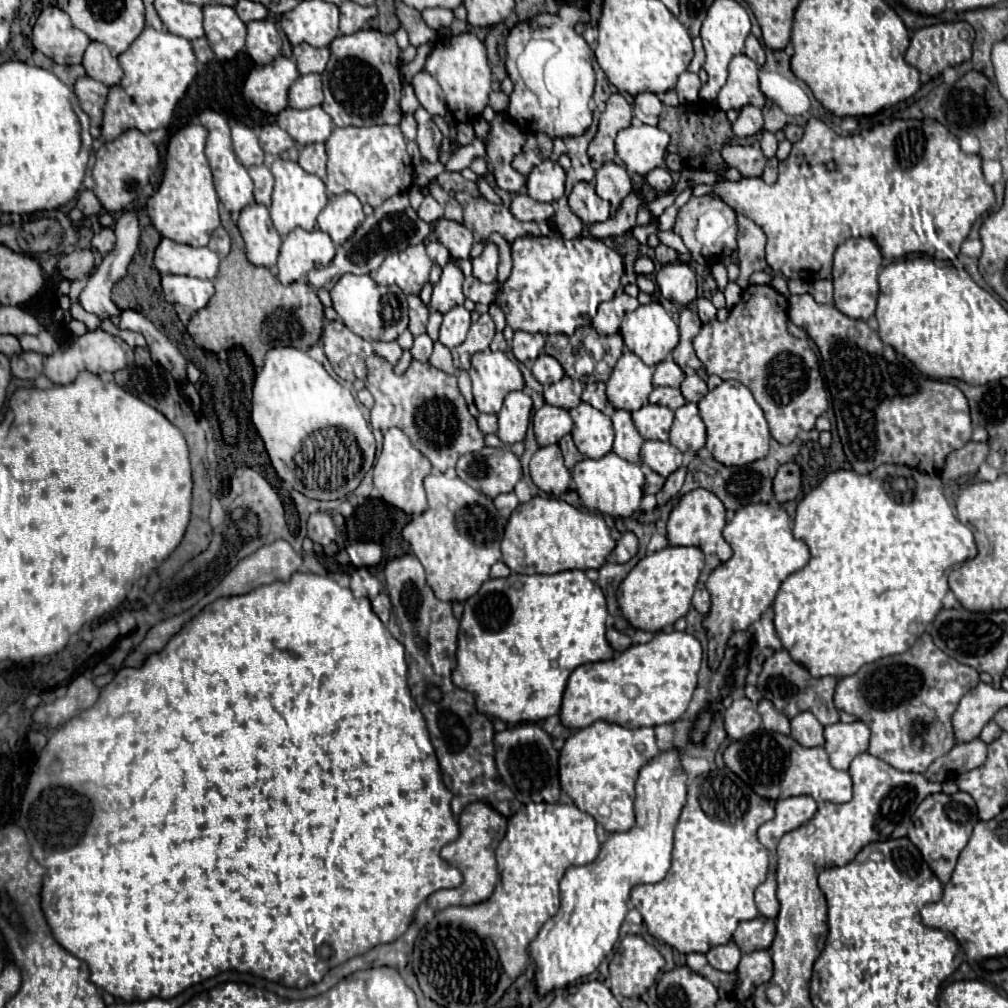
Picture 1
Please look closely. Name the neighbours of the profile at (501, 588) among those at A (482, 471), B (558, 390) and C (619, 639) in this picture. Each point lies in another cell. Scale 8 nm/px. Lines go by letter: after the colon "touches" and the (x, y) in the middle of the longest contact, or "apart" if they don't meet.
A: apart
B: apart
C: touches (608, 642)

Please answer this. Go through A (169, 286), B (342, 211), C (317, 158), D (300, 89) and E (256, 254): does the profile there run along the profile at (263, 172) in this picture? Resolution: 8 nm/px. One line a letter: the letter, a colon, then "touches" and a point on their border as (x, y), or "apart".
A: apart
B: apart
C: apart
D: apart
E: touches (261, 204)

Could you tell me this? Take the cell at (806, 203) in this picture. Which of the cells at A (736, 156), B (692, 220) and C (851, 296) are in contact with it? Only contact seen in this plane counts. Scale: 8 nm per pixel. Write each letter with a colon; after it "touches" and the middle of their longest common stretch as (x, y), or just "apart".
A: touches (751, 177)
B: touches (719, 198)
C: touches (856, 237)

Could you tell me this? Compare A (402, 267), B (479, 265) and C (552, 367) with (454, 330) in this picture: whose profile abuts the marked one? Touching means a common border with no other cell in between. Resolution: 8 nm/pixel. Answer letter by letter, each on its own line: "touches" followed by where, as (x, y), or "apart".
A: apart
B: apart
C: apart

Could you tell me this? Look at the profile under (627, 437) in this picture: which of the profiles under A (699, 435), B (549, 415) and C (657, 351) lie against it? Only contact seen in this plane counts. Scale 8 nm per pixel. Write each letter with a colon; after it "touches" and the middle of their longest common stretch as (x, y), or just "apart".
A: apart
B: apart
C: apart

